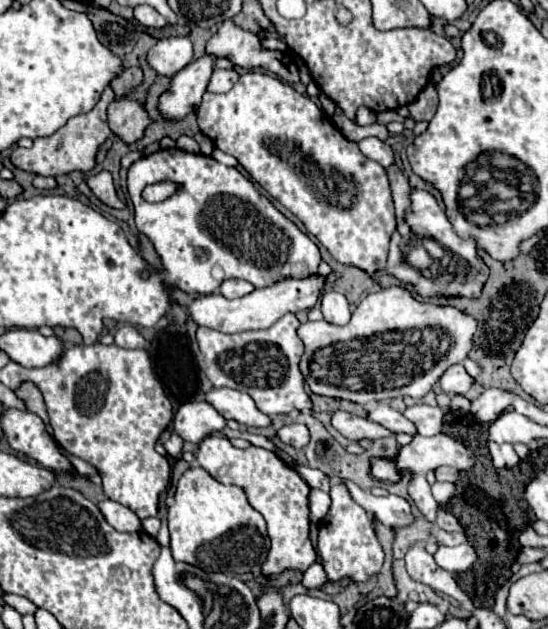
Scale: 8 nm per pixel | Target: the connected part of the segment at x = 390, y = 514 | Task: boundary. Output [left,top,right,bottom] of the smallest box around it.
[337,479,413,527]

